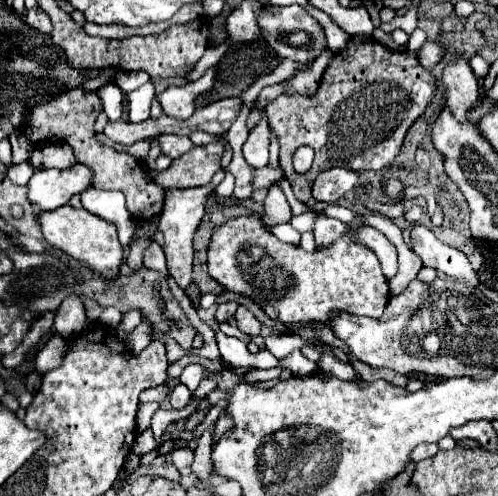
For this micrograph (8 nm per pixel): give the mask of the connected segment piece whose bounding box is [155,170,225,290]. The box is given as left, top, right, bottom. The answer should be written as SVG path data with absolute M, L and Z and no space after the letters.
M219 170L213 176L211 184L207 184L207 186L185 188L185 190L165 190L165 206L163 206L159 228L157 228L157 234L155 234L155 242L165 252L169 274L175 278L175 282L183 290L187 290L187 286L193 282L193 274L191 274L191 266L193 266L193 234L195 234L203 214L205 214L207 196L211 194L211 190L215 190L215 186L223 180L223 176L225 176L225 170Z

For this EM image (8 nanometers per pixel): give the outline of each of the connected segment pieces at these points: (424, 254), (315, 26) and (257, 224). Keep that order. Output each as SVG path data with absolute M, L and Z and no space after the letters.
M411 224L407 230L411 236L411 248L421 258L423 266L435 268L449 278L457 278L473 288L479 288L479 276L461 250L443 244L435 232L423 224Z
M267 6L259 16L259 26L271 48L285 60L307 64L327 50L327 38L323 28L301 6Z
M259 214L229 218L223 226L215 228L211 242L209 242L207 264L209 264L209 274L221 286L253 298L267 312L267 316L277 318L287 326L295 324L295 322L307 324L311 320L325 322L331 310L379 318L385 310L385 302L389 300L387 298L389 296L387 280L381 272L381 262L373 250L359 246L359 244L351 242L349 238L343 238L343 242L337 242L335 246L331 246L331 250L303 252L299 246L279 242L271 234L271 230L263 224Z

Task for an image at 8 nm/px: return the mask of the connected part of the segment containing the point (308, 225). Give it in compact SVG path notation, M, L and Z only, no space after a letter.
M308 211L299 216L294 216L290 222L298 232L304 233L313 229L316 217L317 213L315 211Z

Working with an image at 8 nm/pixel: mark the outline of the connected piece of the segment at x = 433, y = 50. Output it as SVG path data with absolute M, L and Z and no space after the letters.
M425 42L425 46L419 50L419 62L421 62L421 66L433 68L441 60L443 52L445 50L437 42Z

